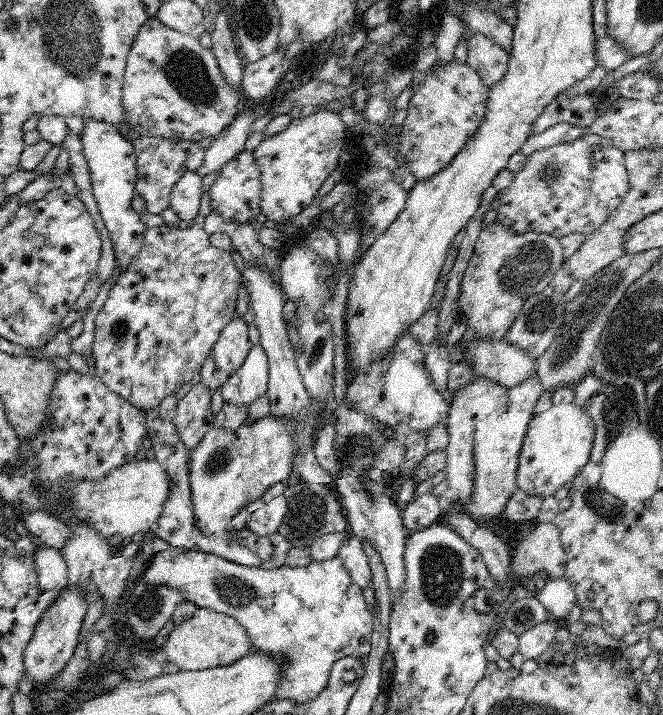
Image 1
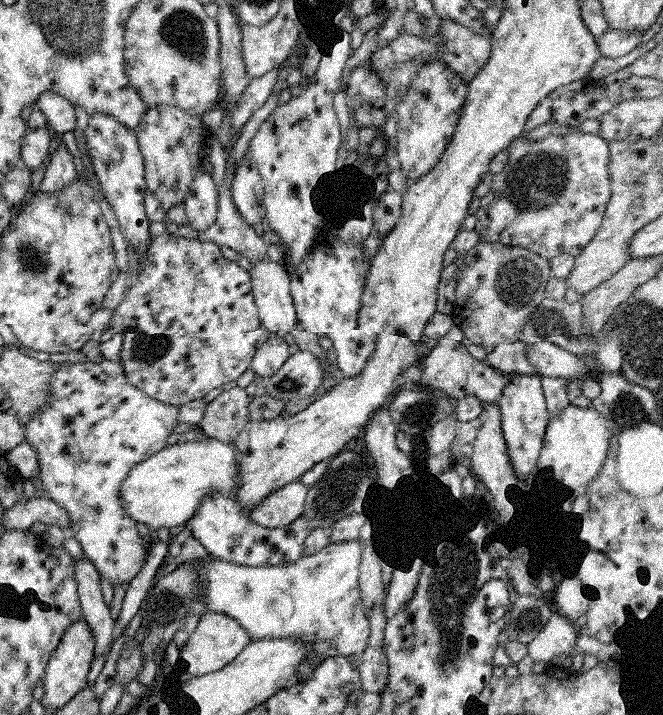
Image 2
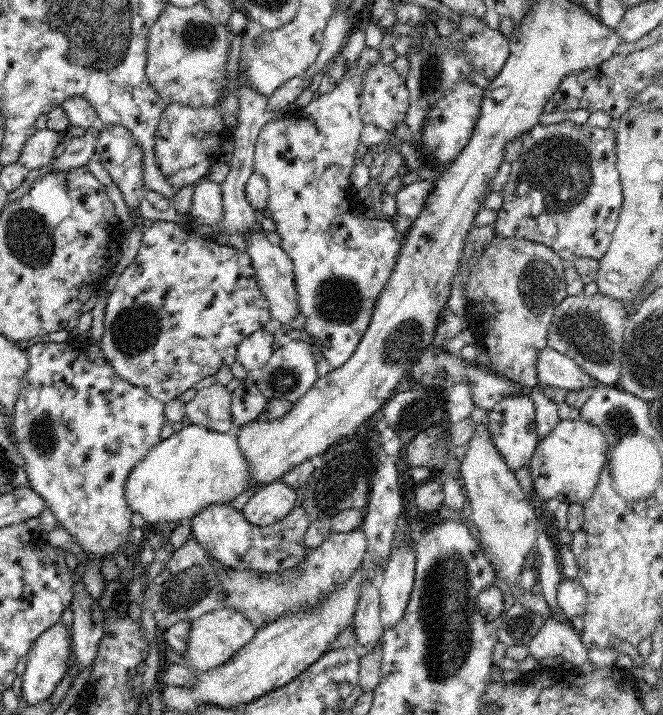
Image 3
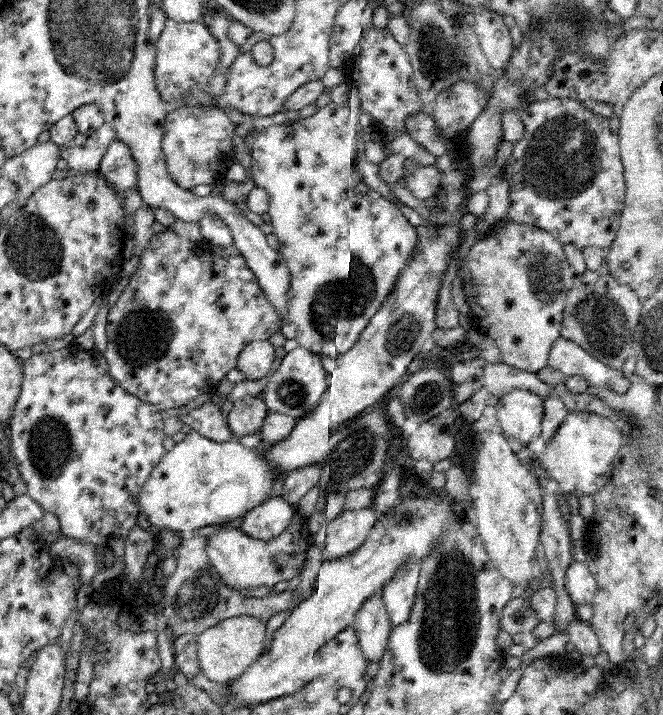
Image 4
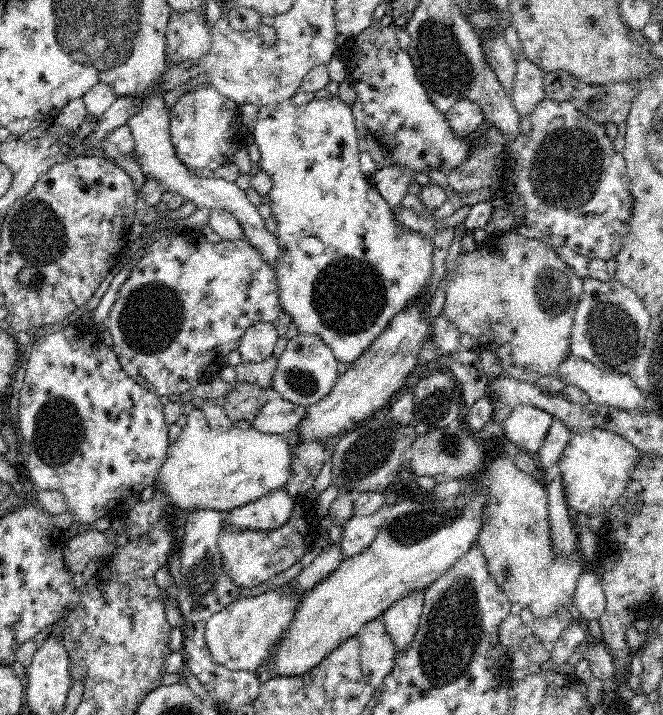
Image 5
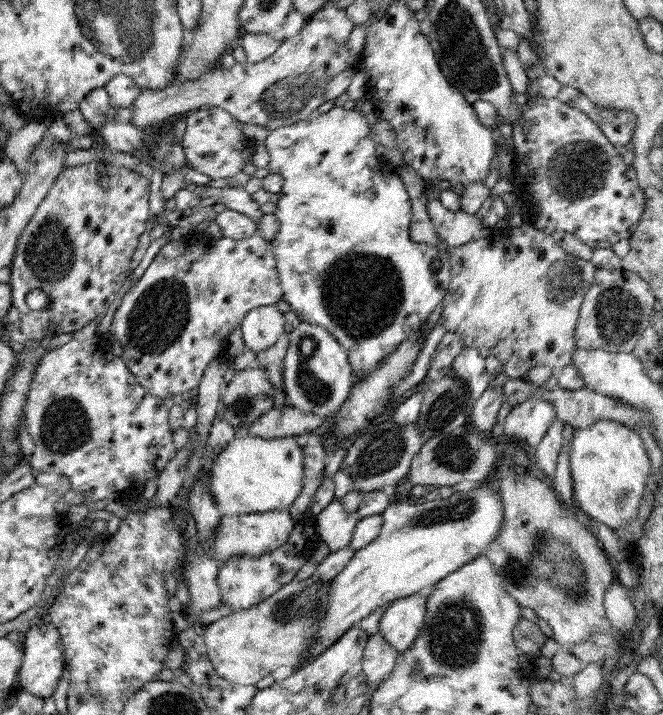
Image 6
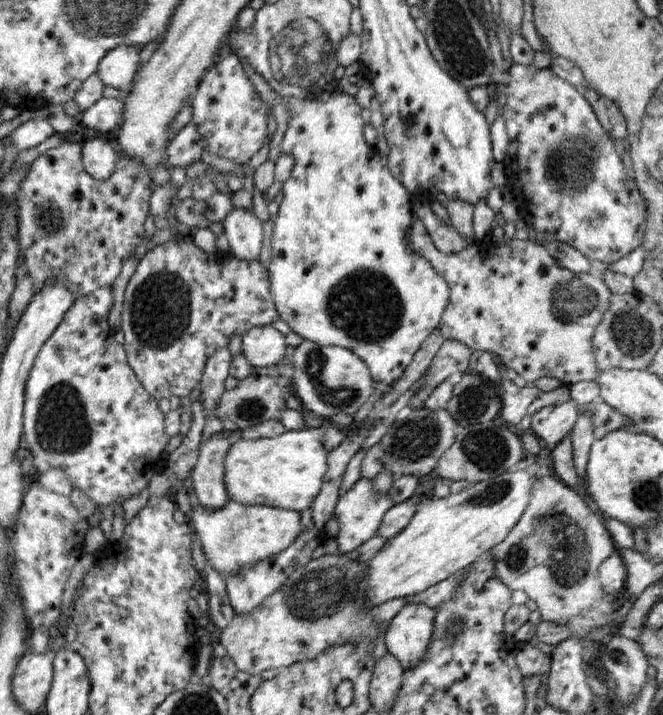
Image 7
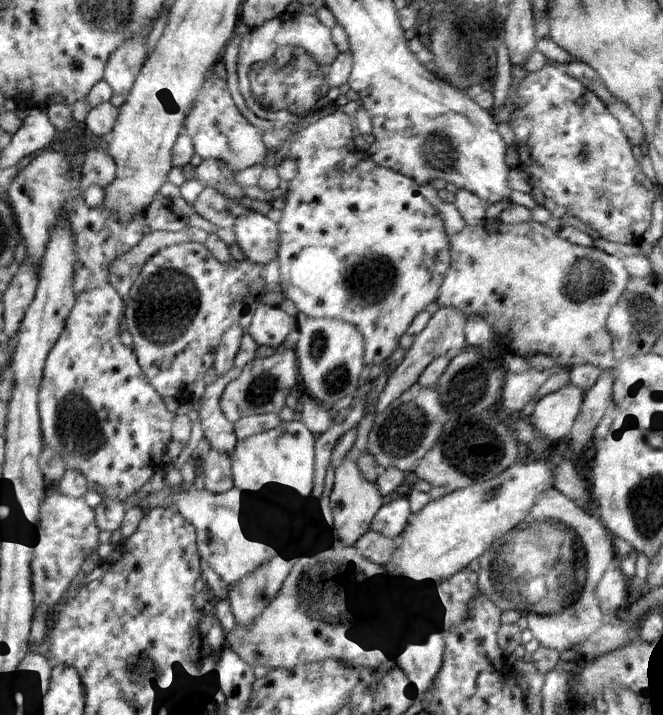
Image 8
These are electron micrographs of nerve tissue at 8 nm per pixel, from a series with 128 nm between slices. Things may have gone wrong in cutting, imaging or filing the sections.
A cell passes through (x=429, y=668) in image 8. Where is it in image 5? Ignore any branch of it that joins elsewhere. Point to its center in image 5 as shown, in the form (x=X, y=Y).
(x=402, y=620)

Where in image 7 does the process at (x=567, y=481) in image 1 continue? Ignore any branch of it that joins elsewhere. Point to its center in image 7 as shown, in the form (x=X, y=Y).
(x=630, y=474)

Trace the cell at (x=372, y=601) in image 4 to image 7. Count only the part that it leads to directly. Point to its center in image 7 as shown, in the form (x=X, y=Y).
(x=387, y=676)

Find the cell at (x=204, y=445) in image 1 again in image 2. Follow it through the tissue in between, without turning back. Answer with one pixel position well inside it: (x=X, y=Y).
(x=545, y=44)

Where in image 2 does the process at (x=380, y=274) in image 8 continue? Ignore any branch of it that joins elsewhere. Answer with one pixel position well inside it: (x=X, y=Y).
(x=297, y=154)

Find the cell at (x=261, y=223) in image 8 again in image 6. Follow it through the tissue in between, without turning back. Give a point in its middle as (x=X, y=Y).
(x=236, y=226)

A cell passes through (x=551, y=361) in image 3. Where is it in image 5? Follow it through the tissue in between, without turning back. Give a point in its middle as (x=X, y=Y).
(x=603, y=388)

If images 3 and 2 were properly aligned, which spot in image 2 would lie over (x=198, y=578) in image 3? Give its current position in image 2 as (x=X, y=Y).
(x=207, y=582)

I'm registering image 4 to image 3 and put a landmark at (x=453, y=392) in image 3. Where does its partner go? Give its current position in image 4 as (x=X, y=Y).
(x=454, y=379)

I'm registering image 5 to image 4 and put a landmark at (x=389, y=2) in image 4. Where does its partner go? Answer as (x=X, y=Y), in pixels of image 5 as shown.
(x=388, y=15)

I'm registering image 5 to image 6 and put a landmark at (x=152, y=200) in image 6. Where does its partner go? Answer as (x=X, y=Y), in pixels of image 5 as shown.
(x=146, y=191)

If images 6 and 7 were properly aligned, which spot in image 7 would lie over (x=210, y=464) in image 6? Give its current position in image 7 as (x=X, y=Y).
(x=208, y=463)

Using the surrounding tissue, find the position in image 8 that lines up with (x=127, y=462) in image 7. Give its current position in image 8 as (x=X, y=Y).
(x=134, y=466)

